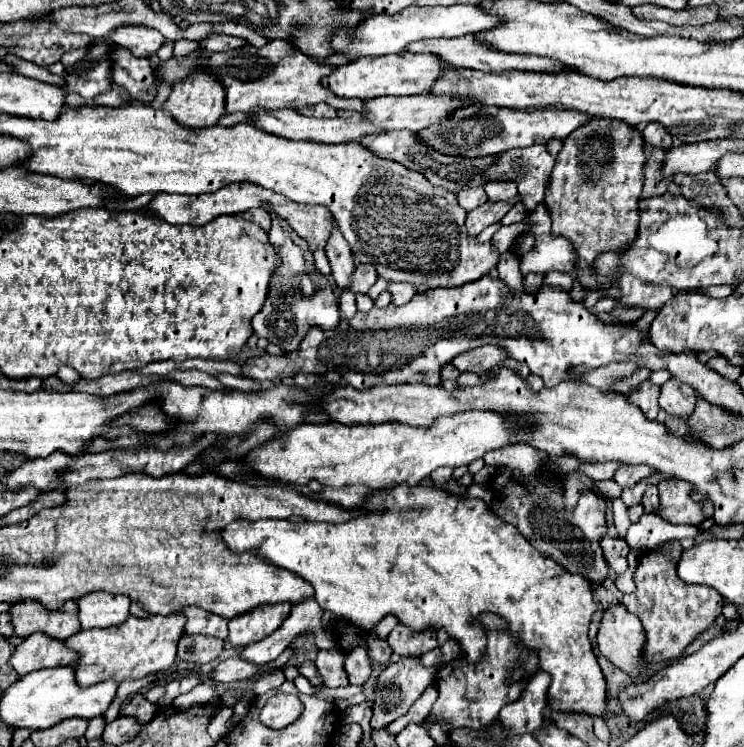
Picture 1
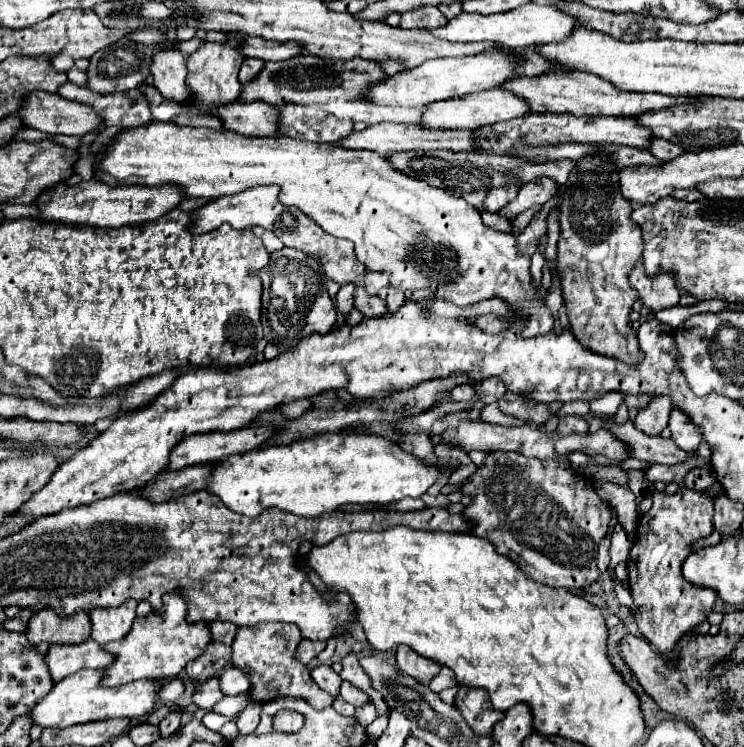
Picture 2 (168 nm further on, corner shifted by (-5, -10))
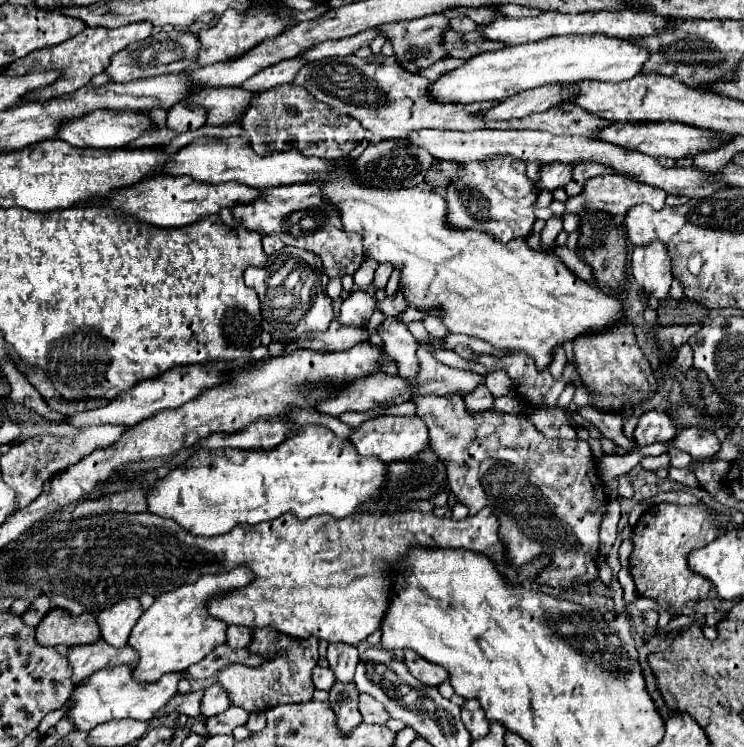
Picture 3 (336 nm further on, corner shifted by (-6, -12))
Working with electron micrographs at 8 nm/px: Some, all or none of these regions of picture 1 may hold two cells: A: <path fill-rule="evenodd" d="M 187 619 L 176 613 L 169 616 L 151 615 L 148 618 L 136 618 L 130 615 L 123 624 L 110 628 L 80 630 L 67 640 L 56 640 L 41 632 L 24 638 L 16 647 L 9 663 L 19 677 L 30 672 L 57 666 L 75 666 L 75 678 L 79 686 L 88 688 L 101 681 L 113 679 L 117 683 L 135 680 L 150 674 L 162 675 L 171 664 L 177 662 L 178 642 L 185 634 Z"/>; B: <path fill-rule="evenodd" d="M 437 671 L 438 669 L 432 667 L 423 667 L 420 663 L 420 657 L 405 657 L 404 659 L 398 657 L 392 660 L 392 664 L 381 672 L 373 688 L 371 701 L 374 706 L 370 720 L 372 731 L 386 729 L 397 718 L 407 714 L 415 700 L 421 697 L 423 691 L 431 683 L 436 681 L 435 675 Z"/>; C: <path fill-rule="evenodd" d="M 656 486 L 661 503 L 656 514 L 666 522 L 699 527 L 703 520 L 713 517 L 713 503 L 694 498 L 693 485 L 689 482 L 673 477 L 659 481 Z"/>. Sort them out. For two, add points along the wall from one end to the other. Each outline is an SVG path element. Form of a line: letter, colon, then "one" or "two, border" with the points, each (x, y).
A: two, border (64, 641), (66, 645), (74, 649), (79, 655), (75, 665)
B: one
C: one

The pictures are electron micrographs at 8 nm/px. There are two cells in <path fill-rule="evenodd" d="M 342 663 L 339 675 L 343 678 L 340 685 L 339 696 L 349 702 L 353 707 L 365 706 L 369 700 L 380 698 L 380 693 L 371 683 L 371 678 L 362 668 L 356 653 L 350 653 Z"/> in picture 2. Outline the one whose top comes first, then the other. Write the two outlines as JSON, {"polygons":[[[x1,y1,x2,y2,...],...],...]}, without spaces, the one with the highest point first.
{"polygons":[[[350,653,341,660,341,663,342,671,339,675,343,678,343,681,350,682,355,688,369,695,369,698,373,701,380,698,379,691,372,685,370,675,362,668,356,653]],[[347,681,341,683,339,696,346,702,349,702,353,707,365,706,365,704,371,699,369,698,369,695,362,692,362,690,355,688,354,685]]]}

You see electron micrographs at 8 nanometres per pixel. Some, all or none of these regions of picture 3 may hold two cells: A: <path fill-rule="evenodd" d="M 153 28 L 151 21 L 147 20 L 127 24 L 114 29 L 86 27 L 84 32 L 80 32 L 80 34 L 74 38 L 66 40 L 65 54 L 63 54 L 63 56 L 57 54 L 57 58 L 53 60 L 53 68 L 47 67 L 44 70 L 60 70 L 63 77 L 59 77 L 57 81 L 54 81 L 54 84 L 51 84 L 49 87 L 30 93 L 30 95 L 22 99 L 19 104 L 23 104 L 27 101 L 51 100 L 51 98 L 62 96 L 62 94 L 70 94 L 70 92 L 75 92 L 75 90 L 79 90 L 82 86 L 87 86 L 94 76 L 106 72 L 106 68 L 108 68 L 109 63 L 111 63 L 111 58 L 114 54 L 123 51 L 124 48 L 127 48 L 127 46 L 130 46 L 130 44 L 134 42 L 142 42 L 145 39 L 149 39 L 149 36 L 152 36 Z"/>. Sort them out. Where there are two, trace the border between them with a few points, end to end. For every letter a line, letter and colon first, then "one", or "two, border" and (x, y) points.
A: one

